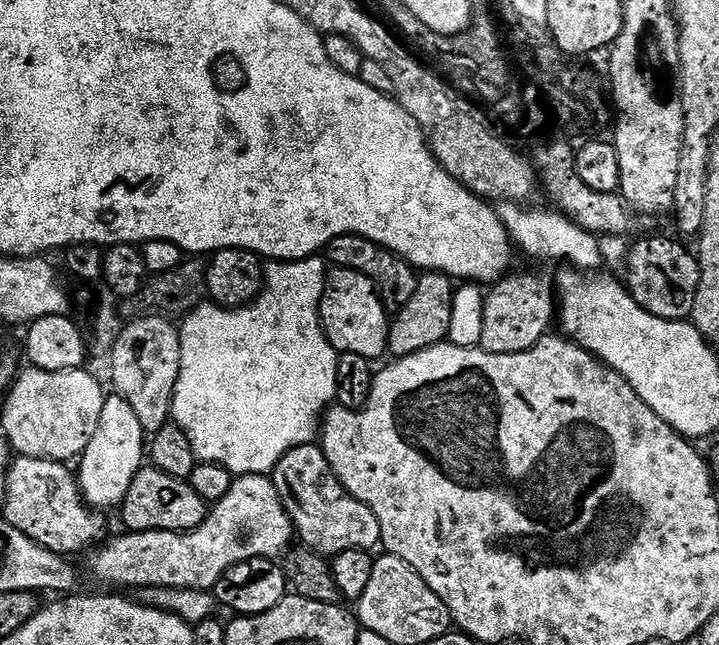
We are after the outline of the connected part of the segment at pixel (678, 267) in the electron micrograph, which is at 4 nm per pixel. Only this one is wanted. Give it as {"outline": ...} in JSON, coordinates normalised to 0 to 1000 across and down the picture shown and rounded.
{"outline":[[[907,366],[903,372],[890,372],[879,384],[879,392],[873,397],[873,434],[871,445],[887,474],[904,487],[910,487],[922,496],[950,496],[955,498],[965,481],[965,456],[971,456],[971,431],[974,429],[972,402],[955,384],[944,371],[928,372],[924,366]]]}

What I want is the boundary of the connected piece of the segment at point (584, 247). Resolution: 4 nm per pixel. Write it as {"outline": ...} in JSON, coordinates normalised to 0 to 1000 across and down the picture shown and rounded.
{"outline":[[[702,315],[694,324],[695,343],[707,358],[707,364],[722,386],[751,403],[786,403],[786,411],[800,412],[807,419],[829,419],[834,409],[836,374],[814,353],[807,353],[777,327],[755,329],[741,319],[725,319]]]}

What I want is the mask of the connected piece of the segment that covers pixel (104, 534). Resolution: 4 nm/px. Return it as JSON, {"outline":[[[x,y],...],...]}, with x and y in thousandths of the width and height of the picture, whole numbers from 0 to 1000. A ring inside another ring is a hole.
{"outline":[[[22,707],[11,730],[11,758],[8,778],[3,783],[4,805],[14,809],[31,828],[36,828],[47,840],[53,840],[64,853],[96,859],[111,856],[115,850],[132,851],[152,836],[150,812],[145,808],[146,795],[135,791],[117,778],[117,767],[111,764],[110,743],[103,736],[93,718],[82,713],[60,713],[40,707]]]}

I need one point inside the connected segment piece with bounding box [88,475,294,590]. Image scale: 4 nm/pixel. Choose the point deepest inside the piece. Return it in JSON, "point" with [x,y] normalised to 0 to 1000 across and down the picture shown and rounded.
{"point":[349,811]}

